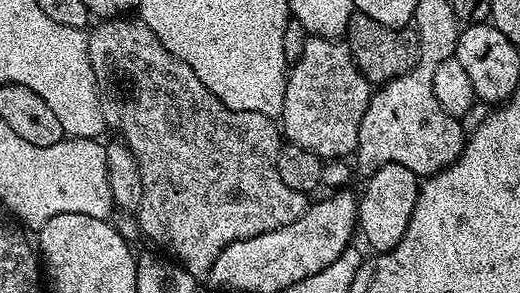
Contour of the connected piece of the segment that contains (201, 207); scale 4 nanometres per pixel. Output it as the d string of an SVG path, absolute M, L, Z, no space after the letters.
M139 17L105 18L95 24L97 26L93 25L87 31L87 35L90 65L96 77L102 116L105 117L107 129L109 131L117 130L120 133L117 135L130 148L130 152L134 152L134 156L138 160L138 168L142 176L142 204L138 211L138 217L140 217L140 230L146 237L153 238L154 241L168 246L169 252L167 251L167 253L185 270L189 270L192 275L204 276L214 264L216 257L230 243L254 236L262 236L266 232L274 232L286 224L294 224L294 220L298 220L298 216L305 214L310 205L309 195L298 192L294 188L286 188L286 184L282 184L282 176L278 176L276 158L282 149L282 130L273 119L262 116L258 112L242 112L226 108L226 104L222 104L222 100L218 100L218 96L210 93L202 84L202 80L198 80L198 76L194 76L190 64L178 60L178 56L174 56L174 52L165 48L162 40L158 40L155 32L145 22L141 22Z

